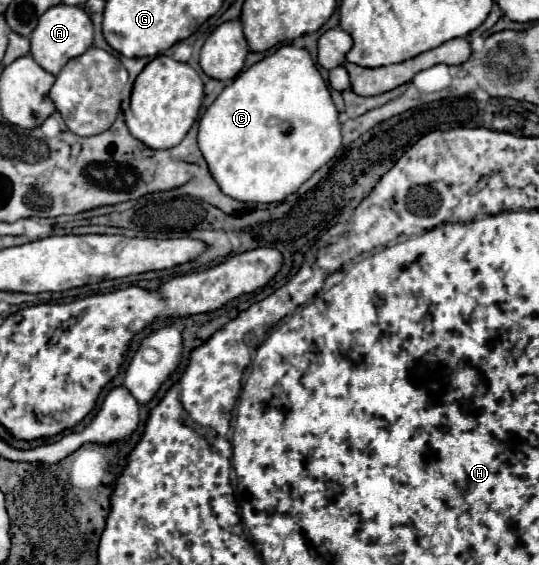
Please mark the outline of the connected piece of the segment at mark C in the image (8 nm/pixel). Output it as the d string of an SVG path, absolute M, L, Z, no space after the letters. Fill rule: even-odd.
M292 44L280 46L274 54L238 74L212 102L198 124L198 146L212 178L226 196L240 202L282 202L322 168L338 152L340 144L338 110L330 98L330 90L308 50Z

